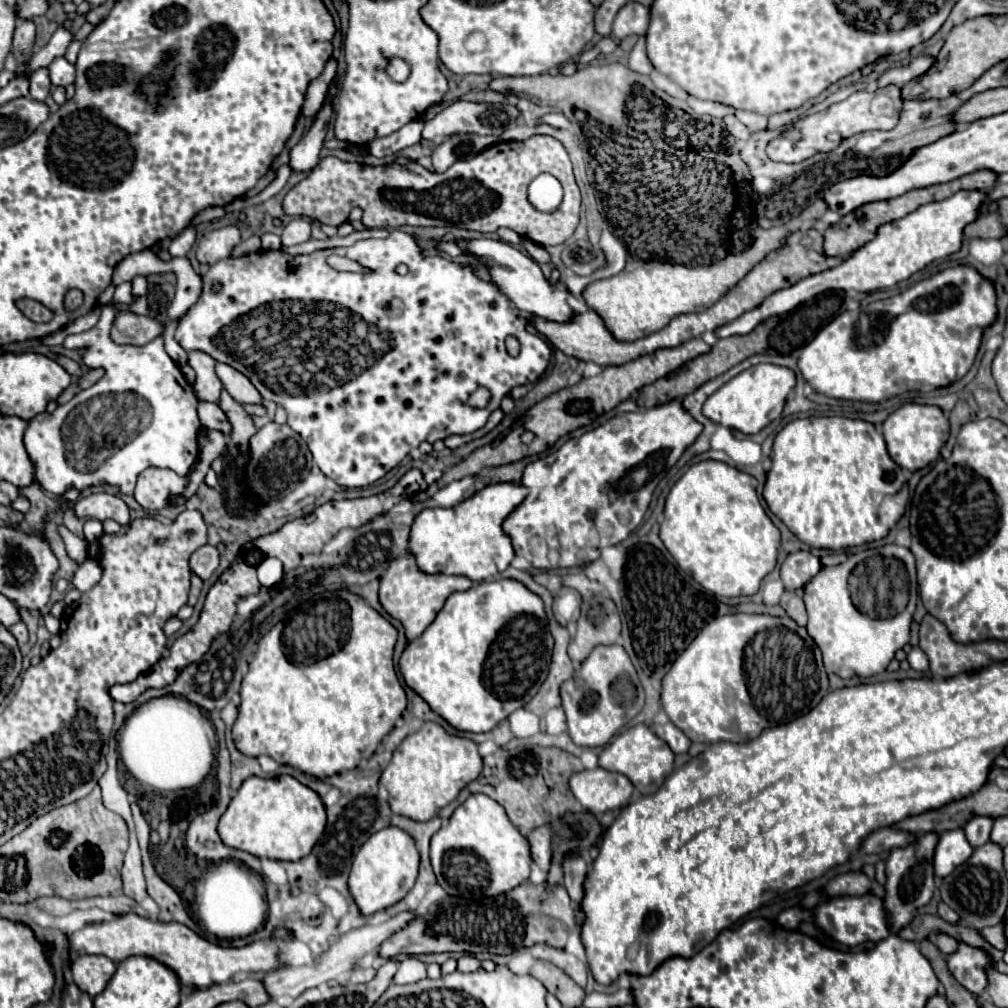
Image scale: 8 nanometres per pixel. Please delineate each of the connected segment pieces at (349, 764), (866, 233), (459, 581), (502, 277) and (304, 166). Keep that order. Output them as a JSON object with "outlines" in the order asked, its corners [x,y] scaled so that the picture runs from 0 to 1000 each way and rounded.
{"outlines":[[[[343,586],[343,594],[341,594],[345,600],[347,600],[347,632],[345,636],[335,644],[335,646],[325,646],[327,640],[325,636],[319,636],[321,632],[315,632],[315,630],[310,630],[308,624],[306,624],[306,618],[304,618],[304,608],[290,608],[286,610],[278,620],[272,620],[260,634],[258,634],[258,640],[256,640],[256,646],[254,646],[254,652],[252,656],[248,658],[248,666],[242,670],[242,676],[240,676],[240,684],[238,684],[238,689],[240,689],[240,697],[238,697],[238,703],[236,703],[236,713],[230,721],[230,731],[232,731],[232,737],[234,737],[234,743],[242,749],[250,749],[250,751],[256,751],[256,749],[266,749],[270,753],[274,753],[276,757],[280,759],[290,759],[302,767],[308,767],[315,773],[321,773],[321,771],[327,771],[339,765],[345,765],[355,761],[355,757],[359,753],[365,753],[369,751],[373,739],[377,737],[377,733],[381,729],[385,729],[385,725],[391,721],[393,713],[401,707],[403,703],[403,688],[393,672],[393,666],[391,666],[391,658],[389,658],[389,646],[391,646],[391,638],[393,638],[393,624],[389,622],[389,618],[385,618],[375,606],[371,606],[367,600],[363,600],[355,590],[351,588],[345,588]]],[[[974,168],[972,172],[962,172],[960,176],[950,176],[948,180],[942,180],[940,184],[925,184],[921,188],[905,188],[893,195],[881,197],[881,199],[865,199],[865,201],[857,201],[851,207],[847,207],[845,211],[837,213],[837,217],[833,217],[829,223],[825,223],[823,227],[819,227],[817,231],[817,251],[825,253],[825,255],[841,255],[847,249],[851,249],[853,245],[857,245],[861,239],[865,239],[869,235],[869,229],[873,223],[889,219],[905,209],[909,209],[913,203],[919,203],[923,199],[935,199],[940,197],[942,193],[954,189],[954,188],[970,188],[970,189],[982,189],[988,184],[988,172],[984,172],[982,168]]],[[[409,551],[397,553],[393,557],[389,557],[389,561],[385,563],[383,570],[377,574],[377,600],[381,602],[383,608],[387,608],[391,614],[395,614],[401,620],[403,626],[403,634],[409,636],[413,632],[417,632],[421,628],[421,624],[431,616],[431,612],[435,610],[435,606],[440,602],[442,594],[450,588],[450,586],[462,586],[468,582],[468,576],[464,572],[452,572],[452,570],[425,570],[419,568]]],[[[468,237],[468,239],[456,239],[454,241],[458,247],[464,247],[470,255],[474,255],[474,259],[478,263],[484,265],[488,277],[492,279],[492,283],[496,283],[496,287],[500,287],[500,291],[504,291],[506,299],[520,311],[530,313],[534,316],[542,316],[542,318],[550,318],[550,320],[563,320],[569,316],[571,309],[563,303],[563,295],[567,295],[567,291],[563,287],[560,287],[556,281],[546,281],[536,263],[516,251],[514,247],[510,247],[508,243],[500,241],[500,239],[490,239],[490,237]]],[[[329,84],[327,86],[327,92],[325,92],[325,98],[321,102],[321,106],[317,108],[317,112],[313,114],[313,120],[310,122],[308,130],[298,138],[298,142],[288,150],[288,168],[294,170],[294,172],[300,172],[300,170],[308,170],[315,164],[317,160],[317,148],[321,144],[321,134],[323,134],[323,124],[325,124],[325,118],[329,114],[329,96],[333,92],[333,86]]]]}

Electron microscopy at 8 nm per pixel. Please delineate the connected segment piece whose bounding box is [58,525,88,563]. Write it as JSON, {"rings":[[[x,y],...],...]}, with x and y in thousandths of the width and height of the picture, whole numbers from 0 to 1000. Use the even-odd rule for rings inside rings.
{"rings":[[[58,521],[58,527],[63,537],[67,551],[75,557],[75,559],[83,559],[87,555],[87,539],[79,533],[75,533],[63,521]]]}

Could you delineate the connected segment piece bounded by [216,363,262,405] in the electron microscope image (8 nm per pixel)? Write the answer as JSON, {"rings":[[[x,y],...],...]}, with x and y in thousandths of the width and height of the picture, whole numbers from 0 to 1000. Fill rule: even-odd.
{"rings":[[[214,360],[214,372],[218,374],[222,386],[236,398],[236,400],[254,400],[258,402],[260,394],[258,390],[254,390],[254,384],[246,378],[246,374],[242,374],[238,368],[230,366],[228,362],[222,360]]]}

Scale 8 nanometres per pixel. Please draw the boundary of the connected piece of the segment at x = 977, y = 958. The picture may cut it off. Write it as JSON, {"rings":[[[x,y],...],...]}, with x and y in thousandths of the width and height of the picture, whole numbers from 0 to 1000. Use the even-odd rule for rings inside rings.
{"rings":[[[952,936],[952,941],[944,945],[944,949],[938,949],[938,955],[952,977],[968,987],[976,985],[976,977],[980,977],[976,969],[976,957],[984,957],[984,953],[974,941]]]}

